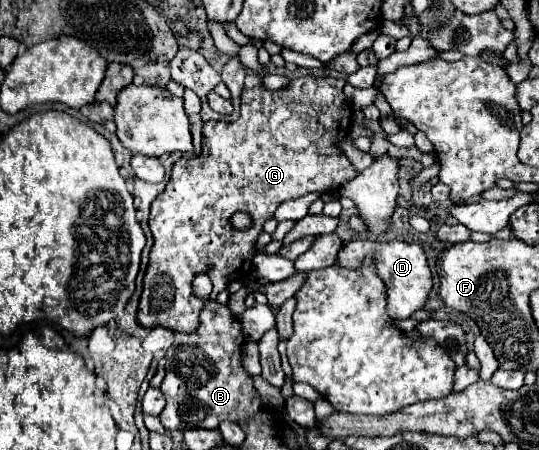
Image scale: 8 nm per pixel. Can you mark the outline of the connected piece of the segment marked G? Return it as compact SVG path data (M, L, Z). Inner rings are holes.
M302 76L290 82L290 86L268 92L262 86L244 90L242 92L242 112L236 122L206 122L204 124L204 140L202 140L202 154L192 160L178 160L172 166L172 176L166 184L166 190L152 202L150 208L150 232L154 236L154 246L150 252L150 262L144 276L144 292L138 306L138 322L144 328L168 328L172 332L186 332L192 334L192 330L198 330L200 326L200 312L206 306L206 300L200 300L192 294L192 280L198 274L208 274L214 290L210 300L214 302L216 296L226 290L230 280L242 280L248 276L248 272L254 272L254 266L250 266L250 258L256 256L256 240L262 232L262 226L268 218L274 216L276 208L294 198L302 198L310 192L318 194L330 194L336 192L348 178L356 176L356 168L352 162L334 148L336 140L342 140L350 134L352 124L352 108L346 104L346 98L342 94L344 80L336 78L312 78ZM278 106L290 106L300 114L310 114L318 120L318 138L316 142L302 152L296 152L276 140L272 134L272 114ZM236 212L246 212L252 218L252 226L244 230L236 230L232 226L232 216Z

